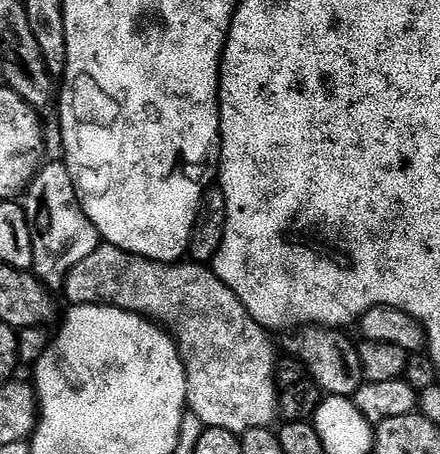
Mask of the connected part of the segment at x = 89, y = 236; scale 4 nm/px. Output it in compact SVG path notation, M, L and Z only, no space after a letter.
M54 176L47 182L46 188L50 192L45 194L40 216L36 218L38 235L35 235L35 262L32 270L36 277L53 286L58 283L61 285L72 268L96 251L102 241L100 231L89 222L80 207L80 198L70 176Z

